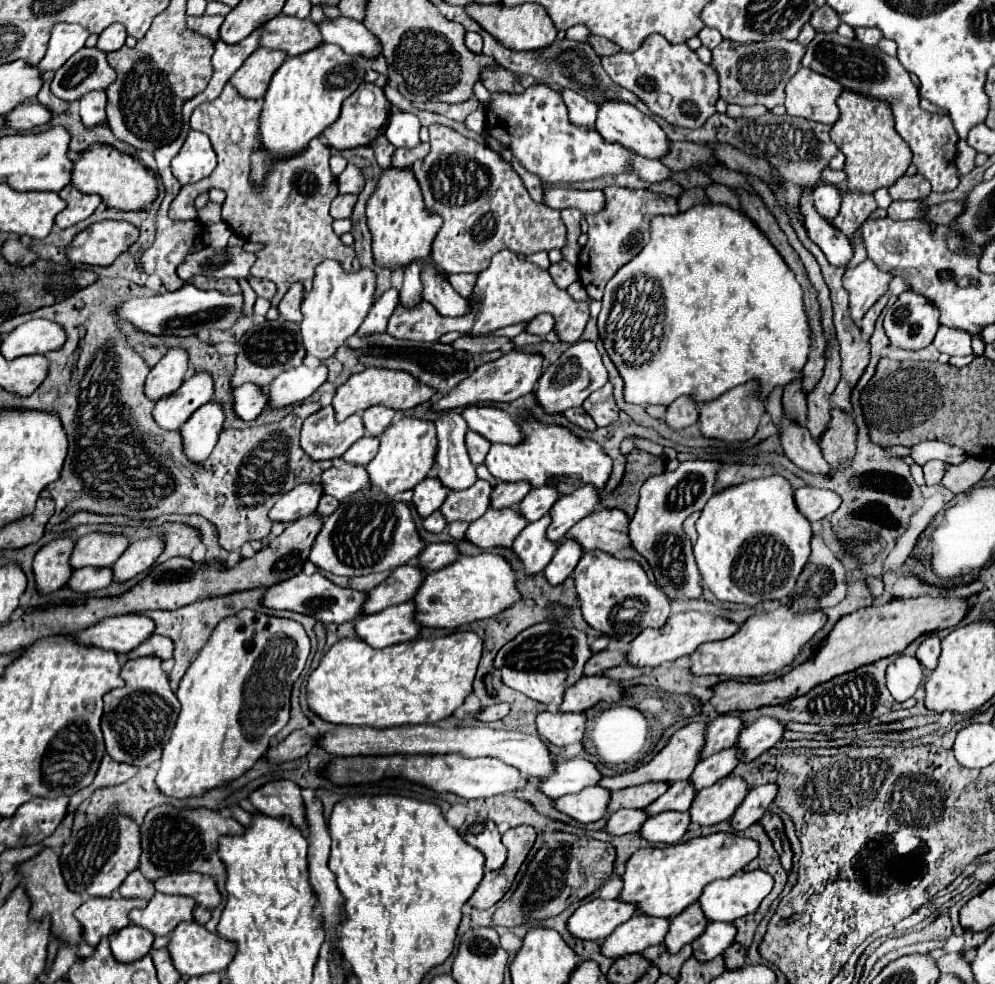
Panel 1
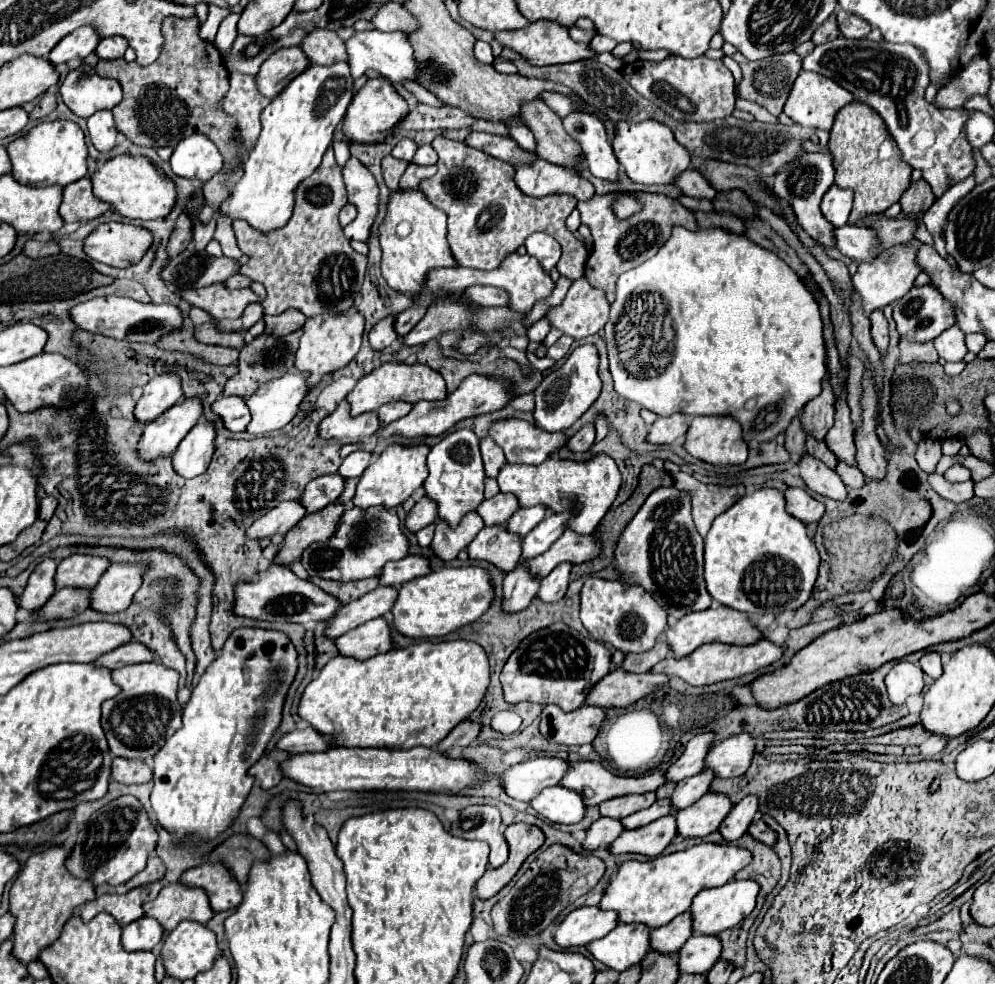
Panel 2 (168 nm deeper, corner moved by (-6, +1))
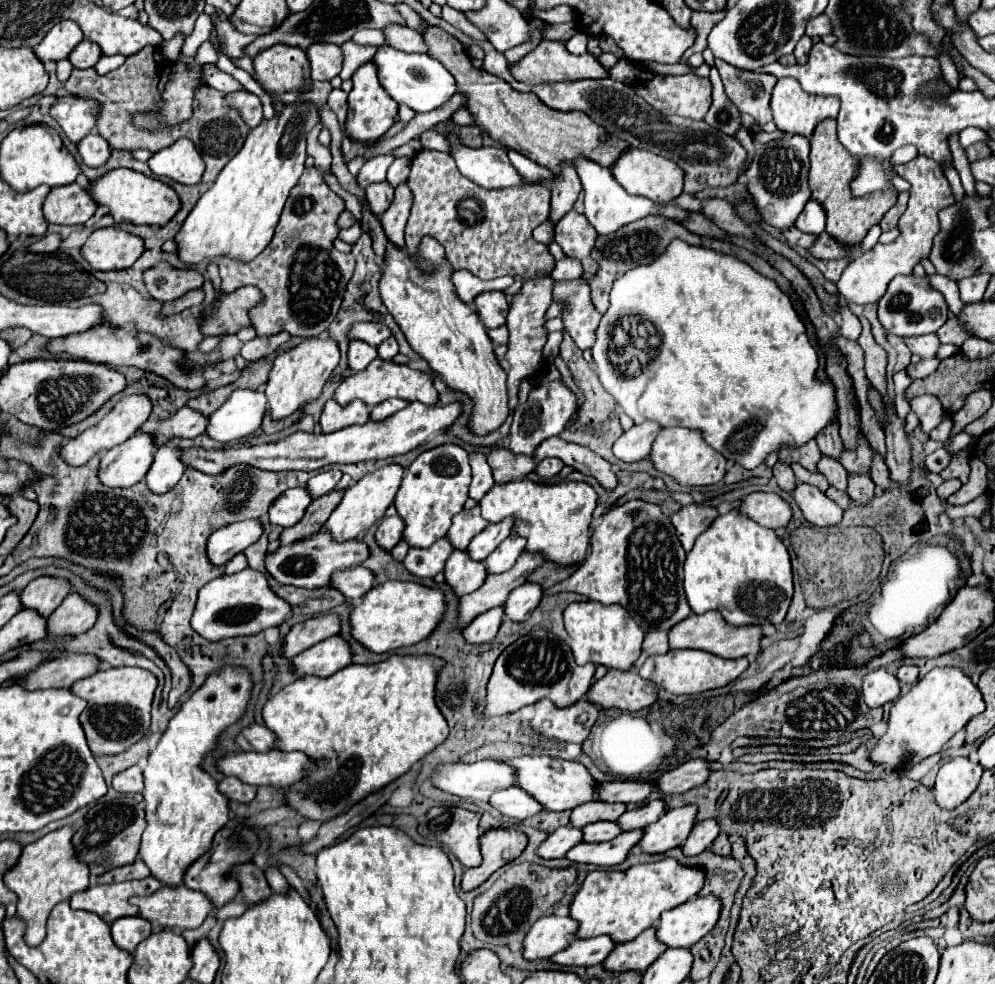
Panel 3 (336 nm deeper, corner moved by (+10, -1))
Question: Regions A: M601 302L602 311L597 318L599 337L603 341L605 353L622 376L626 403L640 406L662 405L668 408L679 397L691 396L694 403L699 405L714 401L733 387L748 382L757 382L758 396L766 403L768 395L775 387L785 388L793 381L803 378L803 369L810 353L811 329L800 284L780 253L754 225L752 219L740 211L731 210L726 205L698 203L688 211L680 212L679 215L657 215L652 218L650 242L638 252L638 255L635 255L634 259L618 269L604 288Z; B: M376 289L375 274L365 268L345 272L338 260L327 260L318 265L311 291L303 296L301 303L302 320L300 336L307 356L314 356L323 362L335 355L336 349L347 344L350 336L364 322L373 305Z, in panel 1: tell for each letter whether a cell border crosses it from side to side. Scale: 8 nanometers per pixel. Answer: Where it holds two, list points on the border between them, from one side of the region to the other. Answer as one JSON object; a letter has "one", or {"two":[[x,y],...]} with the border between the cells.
{"A":"one","B":"one"}

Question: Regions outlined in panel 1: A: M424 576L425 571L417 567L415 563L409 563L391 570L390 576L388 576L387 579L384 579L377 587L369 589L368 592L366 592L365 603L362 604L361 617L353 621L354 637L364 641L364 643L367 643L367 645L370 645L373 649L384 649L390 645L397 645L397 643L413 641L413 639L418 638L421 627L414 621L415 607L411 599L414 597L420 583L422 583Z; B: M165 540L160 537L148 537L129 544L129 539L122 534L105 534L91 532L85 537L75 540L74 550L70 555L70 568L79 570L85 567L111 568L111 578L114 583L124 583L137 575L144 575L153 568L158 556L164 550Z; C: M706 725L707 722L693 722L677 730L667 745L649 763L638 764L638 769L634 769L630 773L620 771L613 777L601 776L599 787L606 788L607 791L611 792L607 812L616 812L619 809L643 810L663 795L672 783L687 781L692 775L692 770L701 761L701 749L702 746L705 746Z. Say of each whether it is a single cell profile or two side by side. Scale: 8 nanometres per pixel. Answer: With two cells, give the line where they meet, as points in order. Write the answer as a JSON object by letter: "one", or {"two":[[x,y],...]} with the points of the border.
{"A":{"two":[[410,601],[407,600],[399,604],[393,604],[377,612],[361,616]]},"B":{"two":[[129,544],[119,556],[111,567]]},"C":{"two":[[669,784],[665,781],[651,781],[627,786],[611,792]]}}

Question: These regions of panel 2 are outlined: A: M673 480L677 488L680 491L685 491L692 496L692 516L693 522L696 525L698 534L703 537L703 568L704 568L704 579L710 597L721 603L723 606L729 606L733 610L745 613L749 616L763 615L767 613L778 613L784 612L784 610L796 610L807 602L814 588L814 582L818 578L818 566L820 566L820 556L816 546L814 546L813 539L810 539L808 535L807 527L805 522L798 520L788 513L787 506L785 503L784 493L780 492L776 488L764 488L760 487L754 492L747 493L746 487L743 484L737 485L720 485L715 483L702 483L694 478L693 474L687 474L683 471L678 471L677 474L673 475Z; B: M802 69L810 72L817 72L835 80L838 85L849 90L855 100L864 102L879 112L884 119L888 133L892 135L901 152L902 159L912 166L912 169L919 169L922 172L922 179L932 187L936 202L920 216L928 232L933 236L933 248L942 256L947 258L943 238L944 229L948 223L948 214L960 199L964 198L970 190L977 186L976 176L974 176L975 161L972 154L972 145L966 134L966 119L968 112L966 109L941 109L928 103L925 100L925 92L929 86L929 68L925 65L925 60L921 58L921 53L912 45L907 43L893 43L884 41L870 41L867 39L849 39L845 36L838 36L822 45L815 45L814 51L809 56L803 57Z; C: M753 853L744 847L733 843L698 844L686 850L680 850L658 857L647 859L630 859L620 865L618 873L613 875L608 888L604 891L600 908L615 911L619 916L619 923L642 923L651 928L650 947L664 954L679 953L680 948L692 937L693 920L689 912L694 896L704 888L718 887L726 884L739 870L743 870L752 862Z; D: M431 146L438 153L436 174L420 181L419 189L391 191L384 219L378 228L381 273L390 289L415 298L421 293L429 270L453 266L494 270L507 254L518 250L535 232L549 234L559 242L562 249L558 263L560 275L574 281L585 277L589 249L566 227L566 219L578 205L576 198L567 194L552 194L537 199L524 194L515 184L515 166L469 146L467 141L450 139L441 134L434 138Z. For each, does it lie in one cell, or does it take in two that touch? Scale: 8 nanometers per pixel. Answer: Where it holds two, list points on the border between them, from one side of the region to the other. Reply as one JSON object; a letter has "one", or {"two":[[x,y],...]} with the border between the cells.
{"A":{"two":[[746,493],[711,522],[705,537]]},"B":{"two":[[972,173],[954,183],[937,198]]},"C":{"two":[[688,911],[679,913],[664,925],[651,929]]},"D":{"two":[[419,188],[446,215],[446,241],[453,260],[457,265]]}}

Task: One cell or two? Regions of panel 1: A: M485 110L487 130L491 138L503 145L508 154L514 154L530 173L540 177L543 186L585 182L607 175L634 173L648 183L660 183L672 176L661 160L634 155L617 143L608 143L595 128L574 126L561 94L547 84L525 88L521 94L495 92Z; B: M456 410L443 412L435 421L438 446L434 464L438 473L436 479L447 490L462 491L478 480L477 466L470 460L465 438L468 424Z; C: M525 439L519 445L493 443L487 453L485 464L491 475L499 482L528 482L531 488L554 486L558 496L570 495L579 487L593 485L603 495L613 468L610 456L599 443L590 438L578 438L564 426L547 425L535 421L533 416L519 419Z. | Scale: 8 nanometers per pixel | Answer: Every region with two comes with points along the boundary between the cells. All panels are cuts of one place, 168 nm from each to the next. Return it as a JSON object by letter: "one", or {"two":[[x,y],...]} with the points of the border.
{"A":"one","B":"one","C":"one"}

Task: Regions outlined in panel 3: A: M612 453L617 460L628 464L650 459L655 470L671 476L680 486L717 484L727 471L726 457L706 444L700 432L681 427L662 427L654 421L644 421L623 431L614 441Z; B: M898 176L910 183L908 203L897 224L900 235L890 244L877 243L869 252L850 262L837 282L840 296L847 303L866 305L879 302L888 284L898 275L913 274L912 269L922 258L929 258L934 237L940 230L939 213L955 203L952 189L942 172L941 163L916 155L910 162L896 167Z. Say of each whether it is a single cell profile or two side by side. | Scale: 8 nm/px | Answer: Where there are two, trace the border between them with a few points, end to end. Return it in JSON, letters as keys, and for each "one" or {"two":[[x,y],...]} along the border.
{"A":{"two":[[663,427],[652,440],[648,452],[649,458]]},"B":"one"}

